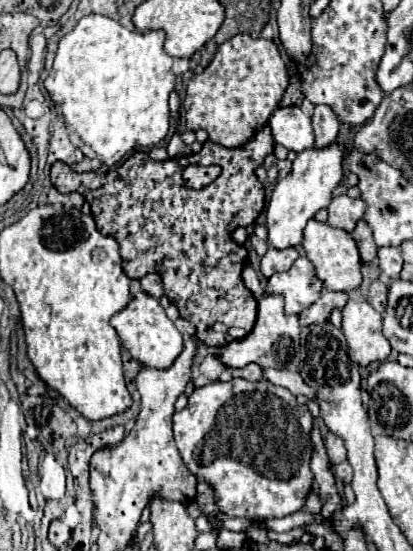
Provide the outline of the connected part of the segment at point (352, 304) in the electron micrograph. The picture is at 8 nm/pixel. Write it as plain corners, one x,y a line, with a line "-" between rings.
347,301
343,307
343,335
353,361
359,365
385,361
391,353
391,345
381,333
381,315
367,301

